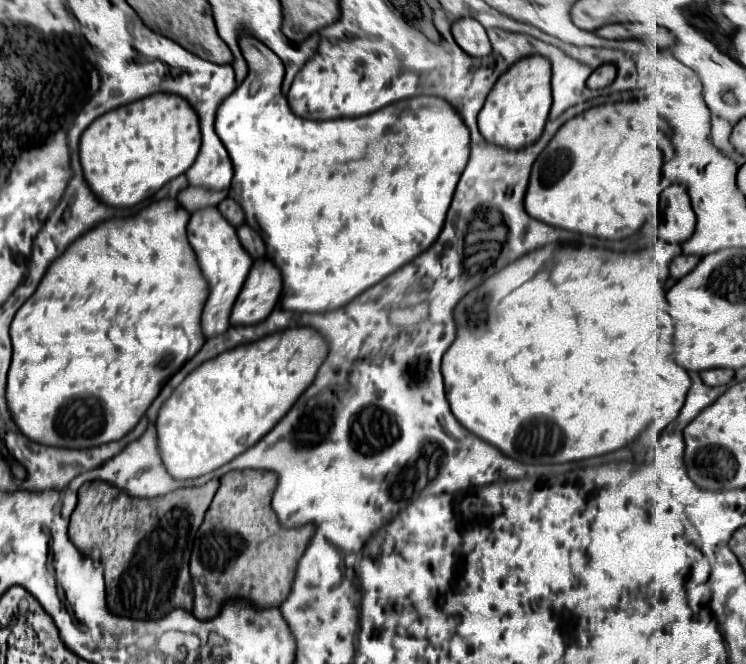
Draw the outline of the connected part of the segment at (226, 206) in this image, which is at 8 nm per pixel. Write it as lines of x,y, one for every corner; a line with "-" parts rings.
234,198
222,200
222,202
218,204
218,208
220,208
220,212
226,216
226,220
228,220
230,224
234,224
234,226
244,224
244,210
242,210
242,206
240,206

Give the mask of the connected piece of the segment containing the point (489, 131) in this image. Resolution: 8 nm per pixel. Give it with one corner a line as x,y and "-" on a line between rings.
528,56
520,62
514,62
494,84
488,100
478,116
478,128
482,136
492,142
500,144
508,150
520,150
534,140
544,130
548,120
548,112
552,106
550,94
550,60
544,56

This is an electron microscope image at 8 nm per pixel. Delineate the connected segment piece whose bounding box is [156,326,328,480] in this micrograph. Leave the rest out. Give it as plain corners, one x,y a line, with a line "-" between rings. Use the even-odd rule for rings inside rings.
296,326
264,336
256,342
240,344
240,348
230,348
220,356
200,364
172,392
172,396
164,402
156,418
158,446
166,470
174,478
196,478
224,466
240,452
248,450
252,444
260,440
260,436
266,436
278,424
278,420
292,408
292,404
304,394
304,390
316,378
316,372
326,360
326,356
326,338
314,328

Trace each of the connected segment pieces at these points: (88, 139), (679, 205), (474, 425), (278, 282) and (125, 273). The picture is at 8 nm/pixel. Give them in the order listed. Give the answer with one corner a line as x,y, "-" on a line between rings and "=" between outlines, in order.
154,94
140,98
132,104
120,106
104,116
96,118
80,140
80,164
84,168
84,178
88,180
92,192
110,206
134,206
150,196
154,196
168,180
184,174
196,160
200,150
200,120
194,108
178,94
=
672,184
662,192
658,216
658,234
664,242
682,244
696,228
696,214
692,210
686,188
680,184
=
546,244
534,252
524,254
520,260
514,260
506,268
486,278
478,288
468,292
454,308
454,322
456,322
456,340
442,358
442,376
452,414
472,434
496,446
510,458
526,464
562,464
614,452
632,442
638,434
642,434
644,428
652,422
654,412
664,404
676,402
680,410
684,406
686,392
692,382
688,372
682,366
678,366
672,358
674,324
668,314
664,284
660,282
660,278
652,276
642,266
634,266
634,262
628,260
626,252
612,252
592,246
=
260,258
244,282
234,304
230,324
258,324
276,306
282,292
282,274
270,258
=
164,198
144,208
138,216
132,216
126,220
112,218
96,224
96,228
92,228
90,232
74,240
68,246
68,250
48,266
48,272
44,274
36,292
20,306
10,326
14,354
8,370
6,398
8,398
12,418
30,440
40,444
60,446
60,448
92,448
96,444
108,444
112,440
120,440
146,414
152,400
160,394
162,384
166,384
168,378
176,374
182,368
182,364
188,362
202,348
206,338
200,332
200,312
204,308
204,300
208,298
208,282
204,280
204,276
200,276
196,254
188,244
188,234
186,234
188,220
190,220
188,210
184,210
176,198

